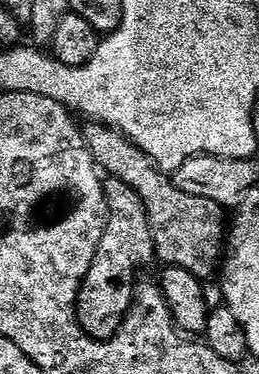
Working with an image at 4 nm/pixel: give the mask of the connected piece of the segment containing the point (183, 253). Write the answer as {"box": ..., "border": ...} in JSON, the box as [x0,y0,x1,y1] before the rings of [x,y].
{"box":[84,124,228,280],"border":[[[90,124],[90,127],[85,127],[84,133],[99,171],[124,180],[124,184],[140,196],[148,212],[157,261],[166,266],[184,268],[184,272],[192,272],[192,276],[203,280],[213,279],[224,261],[224,243],[228,238],[227,211],[212,200],[180,192],[167,171],[159,170],[139,146],[132,144],[113,126]]]}

